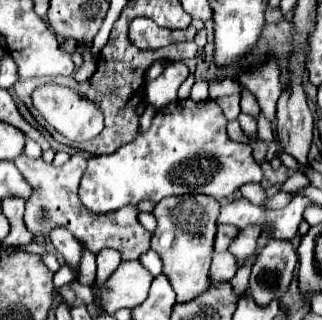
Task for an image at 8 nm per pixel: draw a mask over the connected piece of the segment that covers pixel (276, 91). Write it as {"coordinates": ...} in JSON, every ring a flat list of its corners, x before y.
{"coordinates":[[269,60,239,76,241,84,245,84,255,94,255,98,263,110,263,116,269,122,275,122,275,104,283,90,279,76,281,76,281,70,279,70,277,60]]}

